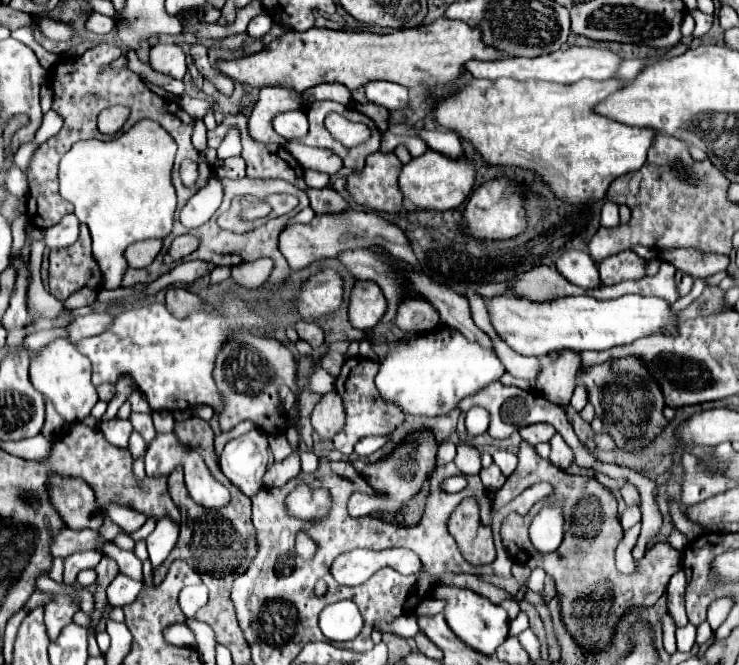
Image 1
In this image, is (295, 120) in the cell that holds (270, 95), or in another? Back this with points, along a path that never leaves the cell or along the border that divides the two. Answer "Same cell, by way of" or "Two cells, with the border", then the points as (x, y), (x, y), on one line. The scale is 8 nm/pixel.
Two cells, with the border (285, 141), (282, 139), (282, 136), (275, 132), (272, 125), (273, 118), (276, 115), (280, 115), (281, 112), (300, 109)

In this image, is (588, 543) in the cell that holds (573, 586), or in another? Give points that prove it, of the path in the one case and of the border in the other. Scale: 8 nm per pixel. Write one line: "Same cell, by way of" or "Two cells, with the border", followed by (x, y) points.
Same cell, by way of (587, 567)

